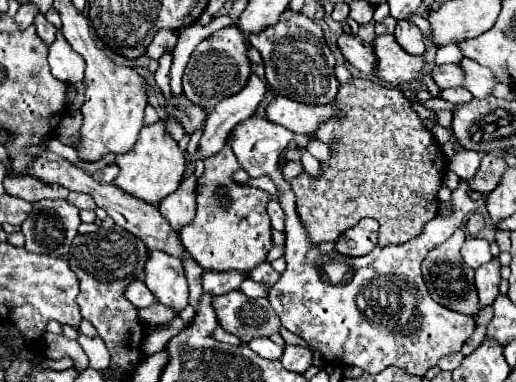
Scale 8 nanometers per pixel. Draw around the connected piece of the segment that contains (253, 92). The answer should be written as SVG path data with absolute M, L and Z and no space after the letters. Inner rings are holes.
M252 73L246 87L240 93L222 99L208 115L196 155L200 159L206 159L218 153L228 141L230 129L240 121L252 117L258 105L264 101L266 93L268 93L268 85L256 73Z

